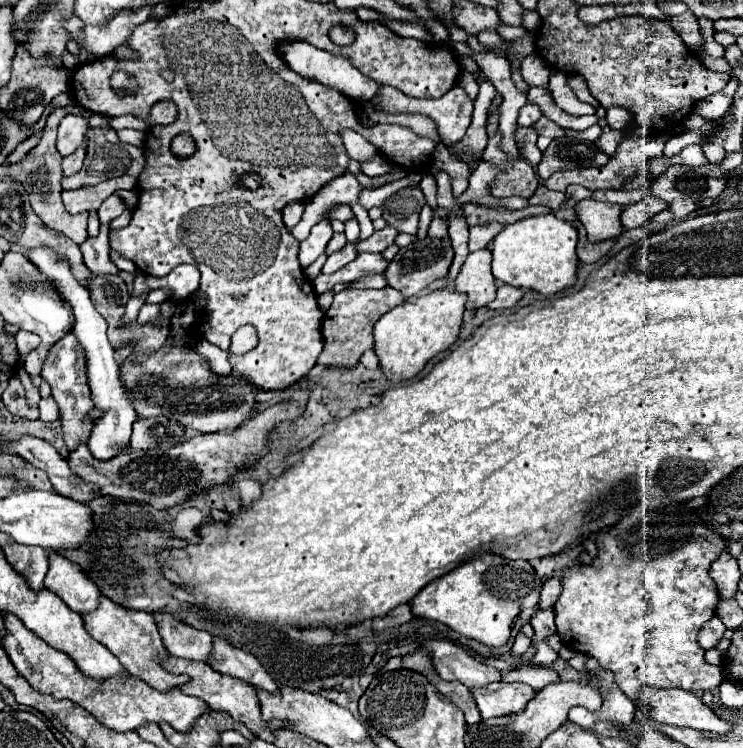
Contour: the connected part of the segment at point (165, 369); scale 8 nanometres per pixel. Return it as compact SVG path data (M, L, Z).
M192 302L178 305L170 328L170 334L176 338L176 342L168 348L160 348L152 356L144 356L140 362L136 362L132 356L120 372L122 382L128 388L138 416L166 416L198 432L234 430L250 418L256 396L252 392L256 392L256 388L242 378L216 376L206 360L186 346L186 332L194 328L196 316L198 312Z

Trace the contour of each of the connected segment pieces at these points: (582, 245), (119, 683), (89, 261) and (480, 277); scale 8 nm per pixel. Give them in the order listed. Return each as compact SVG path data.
M576 222L576 230L580 234L580 240L578 240L578 248L576 248L576 254L582 262L596 262L600 260L614 244L614 240L602 240L602 242L588 242L586 238L586 230L580 222Z
M4 614L4 624L8 628L8 634L4 636L2 646L8 652L16 670L38 692L50 694L56 698L68 698L74 704L80 704L98 722L102 722L104 726L108 726L116 732L126 732L126 730L134 732L136 728L150 724L150 722L154 722L154 724L168 722L178 732L190 732L190 728L194 728L196 720L210 712L210 706L204 704L204 700L200 700L200 698L188 696L180 690L158 692L134 676L130 676L130 680L128 678L120 678L120 680L110 678L104 682L92 680L76 668L76 664L70 660L70 656L50 648L44 640L38 640L38 636L34 636L34 632L30 632L16 616Z
M101 224L100 236L98 238L88 238L82 246L80 252L84 256L84 264L98 274L116 274L118 268L112 264L110 256L108 256L108 235L110 224Z
M488 248L470 252L454 280L454 288L458 292L468 294L468 302L466 302L468 310L486 306L496 296L496 284L490 272L490 262L492 262L492 252Z

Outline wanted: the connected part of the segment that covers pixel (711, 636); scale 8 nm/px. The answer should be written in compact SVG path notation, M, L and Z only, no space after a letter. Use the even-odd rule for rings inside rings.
M718 616L712 618L712 620L708 620L708 622L704 624L704 628L700 630L700 634L698 634L698 644L700 644L704 650L714 648L714 646L722 640L724 630L726 630L726 626L722 624L722 620L720 620Z

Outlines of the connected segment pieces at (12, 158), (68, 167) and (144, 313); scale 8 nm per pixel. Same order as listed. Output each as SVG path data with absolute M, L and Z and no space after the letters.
M43 130L28 138L24 142L20 143L16 147L15 151L13 151L7 157L4 165L8 166L22 160L27 155L27 153L39 143L42 133Z
M88 138L80 144L78 152L70 154L70 156L68 156L68 160L62 164L62 168L64 168L64 174L66 174L66 176L72 176L74 172L78 172L78 170L82 168L82 162L84 162L84 156L86 156L86 144L88 144Z
M144 304L140 314L138 314L138 322L148 322L148 324L154 324L156 318L160 314L160 306L158 304Z

